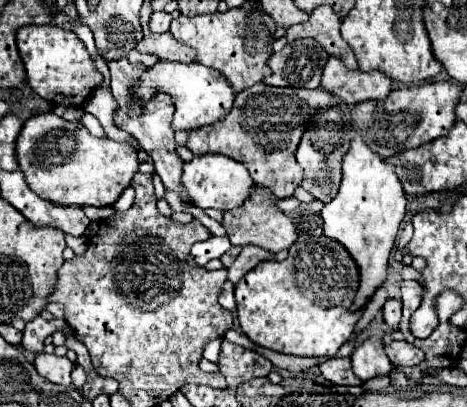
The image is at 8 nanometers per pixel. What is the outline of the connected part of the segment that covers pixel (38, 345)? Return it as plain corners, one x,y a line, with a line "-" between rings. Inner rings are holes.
42,315
34,317
32,321
26,323
24,333
22,333
22,345
30,353
42,353
44,349
44,339
52,335
54,331
60,331
64,327
64,319
52,319
46,321

